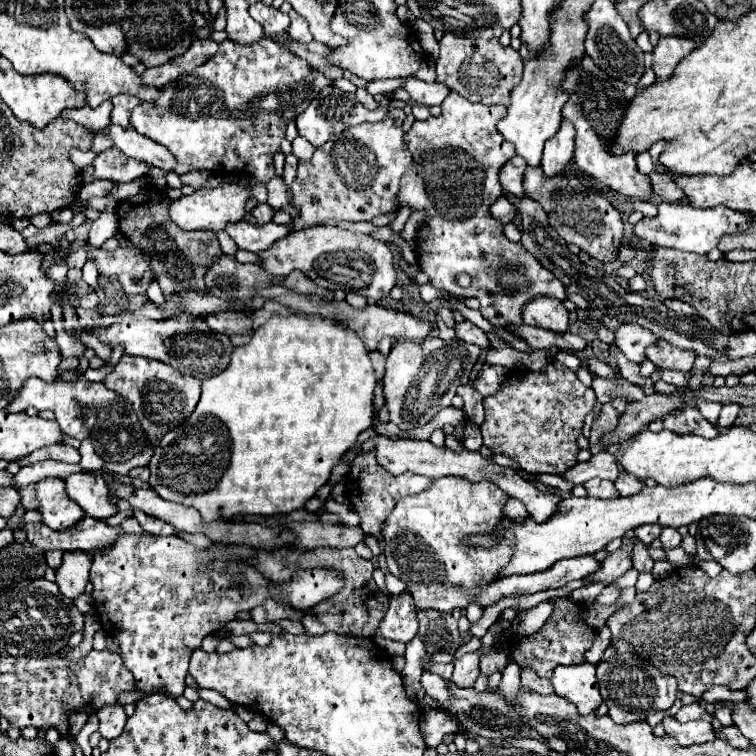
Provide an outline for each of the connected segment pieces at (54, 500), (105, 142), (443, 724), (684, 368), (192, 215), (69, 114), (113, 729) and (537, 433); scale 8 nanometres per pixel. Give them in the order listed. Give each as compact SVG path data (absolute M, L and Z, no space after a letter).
M44 478L34 484L42 522L52 530L62 530L84 518L84 510L64 494L64 480Z
M96 132L90 150L92 150L92 152L102 152L102 150L106 150L106 148L110 148L110 146L112 146L110 138L108 138L104 132Z
M426 710L420 718L420 732L428 748L436 748L446 734L452 734L456 722L448 718L442 710Z
M658 340L654 346L646 350L646 358L656 368L662 368L662 370L668 368L668 370L678 370L678 372L690 372L696 354L690 350L680 350L664 340Z
M220 182L216 188L200 188L190 196L182 196L172 202L170 206L170 218L182 228L182 230L224 230L228 222L238 222L246 214L246 200L256 198L258 202L266 202L266 186L242 186L236 182Z
M102 102L98 108L90 108L90 106L82 106L82 108L72 108L72 110L64 110L64 116L78 122L80 126L88 128L88 130L106 130L110 124L110 112L112 112L112 102Z
M116 704L116 706L104 706L104 710L98 712L98 718L100 718L98 732L102 734L102 738L114 740L122 734L128 716L126 716L124 708L120 704Z
M558 362L548 364L544 372L512 374L498 394L484 398L486 416L480 426L484 446L492 454L512 458L530 474L562 474L576 464L576 438L582 434L584 418L594 404L594 390L584 386L576 372Z

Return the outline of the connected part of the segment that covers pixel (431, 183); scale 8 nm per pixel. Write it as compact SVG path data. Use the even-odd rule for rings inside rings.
M450 92L448 98L442 102L440 116L436 118L430 116L424 122L416 120L412 128L406 132L406 142L414 158L414 168L408 170L408 174L404 174L404 182L400 188L402 206L426 210L426 220L420 226L416 240L420 270L426 272L430 284L440 290L446 290L454 296L478 298L482 316L494 326L504 326L508 322L522 322L520 302L524 302L524 298L528 300L534 298L536 294L552 296L558 300L566 298L564 284L550 270L540 266L540 262L536 262L536 258L532 258L532 254L528 254L528 250L524 250L520 242L518 244L510 242L502 234L500 222L496 222L494 218L486 218L490 216L488 214L490 202L496 202L496 198L502 194L502 186L498 182L498 170L500 166L504 166L504 162L508 162L516 154L514 146L508 144L502 138L502 134L496 130L496 122L504 118L504 114L506 106L486 106L480 102L470 102L464 96ZM460 272L466 272L472 278L468 288L458 286L456 276ZM520 288L524 288L526 294L502 294L502 292L518 292Z

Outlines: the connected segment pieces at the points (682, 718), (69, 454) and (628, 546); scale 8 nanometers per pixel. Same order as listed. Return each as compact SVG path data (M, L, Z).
M692 702L692 704L684 704L678 712L676 712L676 720L678 722L692 722L692 720L704 720L706 716L706 710L698 704L698 702Z
M50 444L50 446L44 446L24 458L18 460L20 466L28 466L28 464L34 464L34 462L40 462L40 460L60 460L60 462L70 462L70 464L78 464L80 462L80 454L76 448L72 446L64 446L64 444Z
M630 538L630 540L624 540L622 548L616 550L614 554L606 556L600 570L596 570L594 574L586 576L584 578L584 584L596 584L596 582L602 582L602 584L612 584L616 578L620 578L626 570L632 568L632 560L630 560L630 554L628 550L632 550L632 542L636 542L636 538Z

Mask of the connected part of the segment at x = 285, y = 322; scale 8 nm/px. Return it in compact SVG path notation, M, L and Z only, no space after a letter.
M274 312L270 316L270 320L252 334L252 340L248 344L234 348L234 352L230 356L230 364L224 372L202 382L202 398L200 398L196 410L192 412L192 416L186 418L186 422L182 426L176 426L168 434L164 434L160 448L154 450L154 456L148 464L150 466L150 486L168 502L178 502L178 504L200 510L204 522L230 520L236 514L274 516L274 514L288 514L292 510L300 510L316 494L316 490L326 484L332 466L338 462L338 458L348 448L352 448L358 434L372 426L374 388L376 388L376 374L374 374L372 360L370 360L370 352L352 328L348 328L344 322L340 322L336 318L324 318L320 314L282 316L282 314Z

